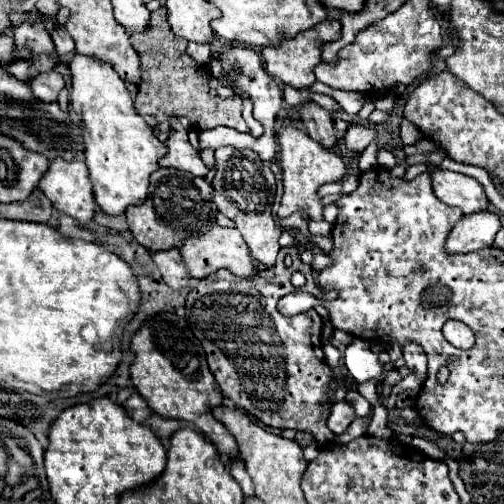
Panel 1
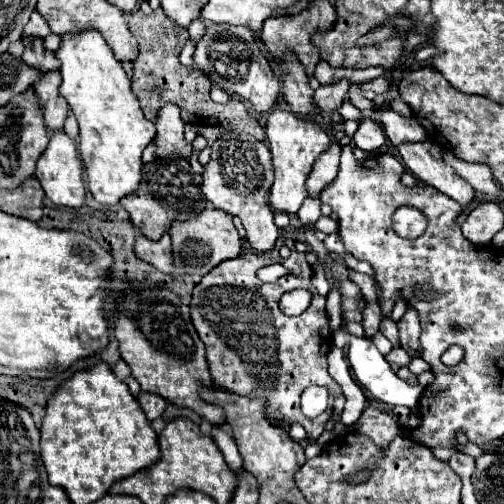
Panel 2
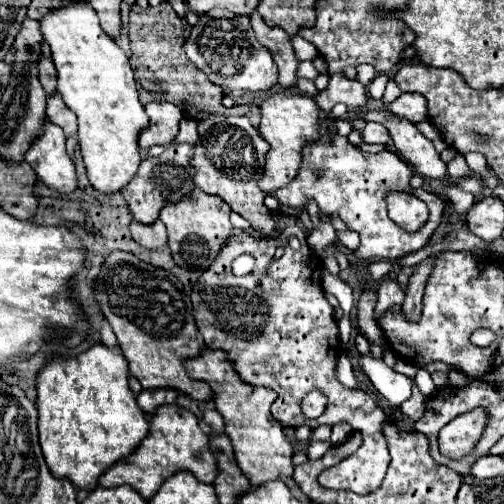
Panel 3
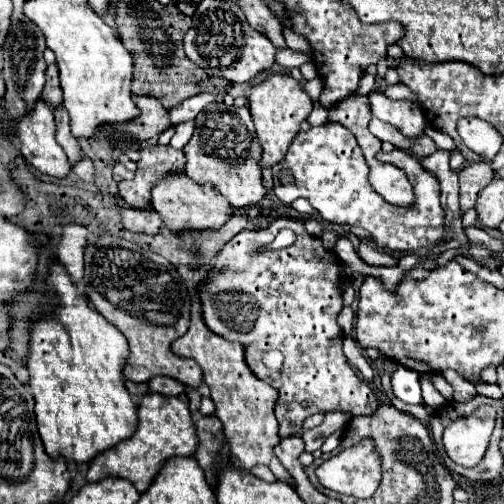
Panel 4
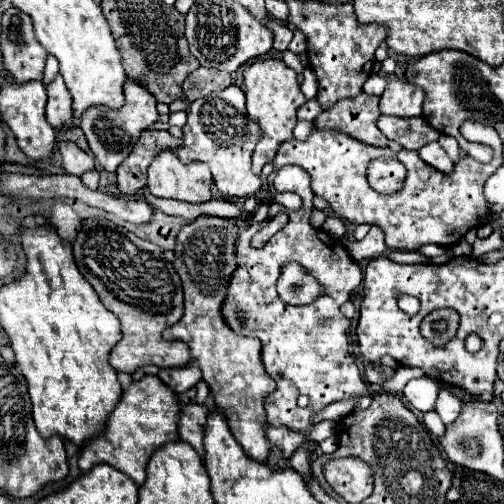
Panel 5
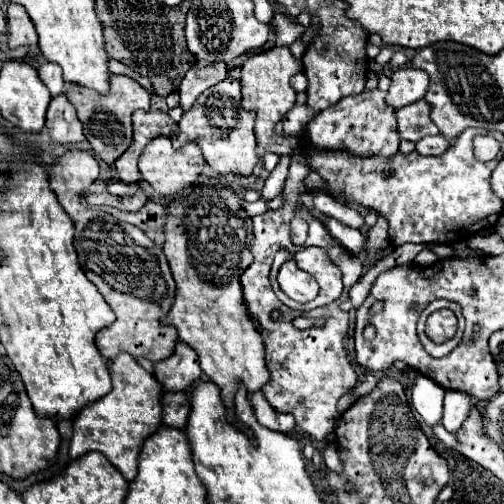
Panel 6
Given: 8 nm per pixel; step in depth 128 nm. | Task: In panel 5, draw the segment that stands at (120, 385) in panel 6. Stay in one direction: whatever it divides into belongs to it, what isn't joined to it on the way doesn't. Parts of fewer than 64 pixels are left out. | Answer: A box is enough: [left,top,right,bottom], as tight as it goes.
[78,376,180,486]

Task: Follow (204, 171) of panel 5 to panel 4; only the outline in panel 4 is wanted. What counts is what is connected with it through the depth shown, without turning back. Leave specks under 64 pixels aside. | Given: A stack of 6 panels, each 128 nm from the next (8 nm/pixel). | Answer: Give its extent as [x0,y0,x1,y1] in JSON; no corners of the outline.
[152,172,234,236]

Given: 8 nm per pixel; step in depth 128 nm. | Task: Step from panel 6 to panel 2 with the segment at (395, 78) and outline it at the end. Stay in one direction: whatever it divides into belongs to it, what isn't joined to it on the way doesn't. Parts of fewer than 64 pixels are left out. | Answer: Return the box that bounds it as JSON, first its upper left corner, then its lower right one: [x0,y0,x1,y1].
[338,101,476,206]

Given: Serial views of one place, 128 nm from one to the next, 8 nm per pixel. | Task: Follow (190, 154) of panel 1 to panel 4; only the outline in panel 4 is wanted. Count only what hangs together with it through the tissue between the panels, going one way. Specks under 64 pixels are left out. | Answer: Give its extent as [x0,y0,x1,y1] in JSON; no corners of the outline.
[92,96,172,168]

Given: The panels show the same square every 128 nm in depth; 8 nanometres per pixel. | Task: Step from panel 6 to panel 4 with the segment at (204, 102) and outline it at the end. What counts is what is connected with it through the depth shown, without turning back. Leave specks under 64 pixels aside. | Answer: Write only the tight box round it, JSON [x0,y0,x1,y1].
[184,104,266,208]

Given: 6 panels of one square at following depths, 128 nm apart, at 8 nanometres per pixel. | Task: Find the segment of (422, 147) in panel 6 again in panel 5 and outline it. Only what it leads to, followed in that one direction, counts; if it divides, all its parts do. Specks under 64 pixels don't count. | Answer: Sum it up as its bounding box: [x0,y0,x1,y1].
[418,142,454,176]

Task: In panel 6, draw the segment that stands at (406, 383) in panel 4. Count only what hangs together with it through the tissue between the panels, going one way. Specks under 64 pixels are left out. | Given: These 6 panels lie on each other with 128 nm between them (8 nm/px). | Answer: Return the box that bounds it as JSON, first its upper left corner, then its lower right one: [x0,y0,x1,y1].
[412,374,444,426]

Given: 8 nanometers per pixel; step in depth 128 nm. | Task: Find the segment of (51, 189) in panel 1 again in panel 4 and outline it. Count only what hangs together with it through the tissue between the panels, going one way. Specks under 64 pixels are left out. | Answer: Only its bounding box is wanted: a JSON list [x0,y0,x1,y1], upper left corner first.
[18,100,70,180]

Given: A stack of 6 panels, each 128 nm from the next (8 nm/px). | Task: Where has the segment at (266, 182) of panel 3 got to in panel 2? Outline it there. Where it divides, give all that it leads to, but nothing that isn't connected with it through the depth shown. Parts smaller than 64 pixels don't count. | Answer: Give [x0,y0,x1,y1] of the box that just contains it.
[266,108,332,214]

